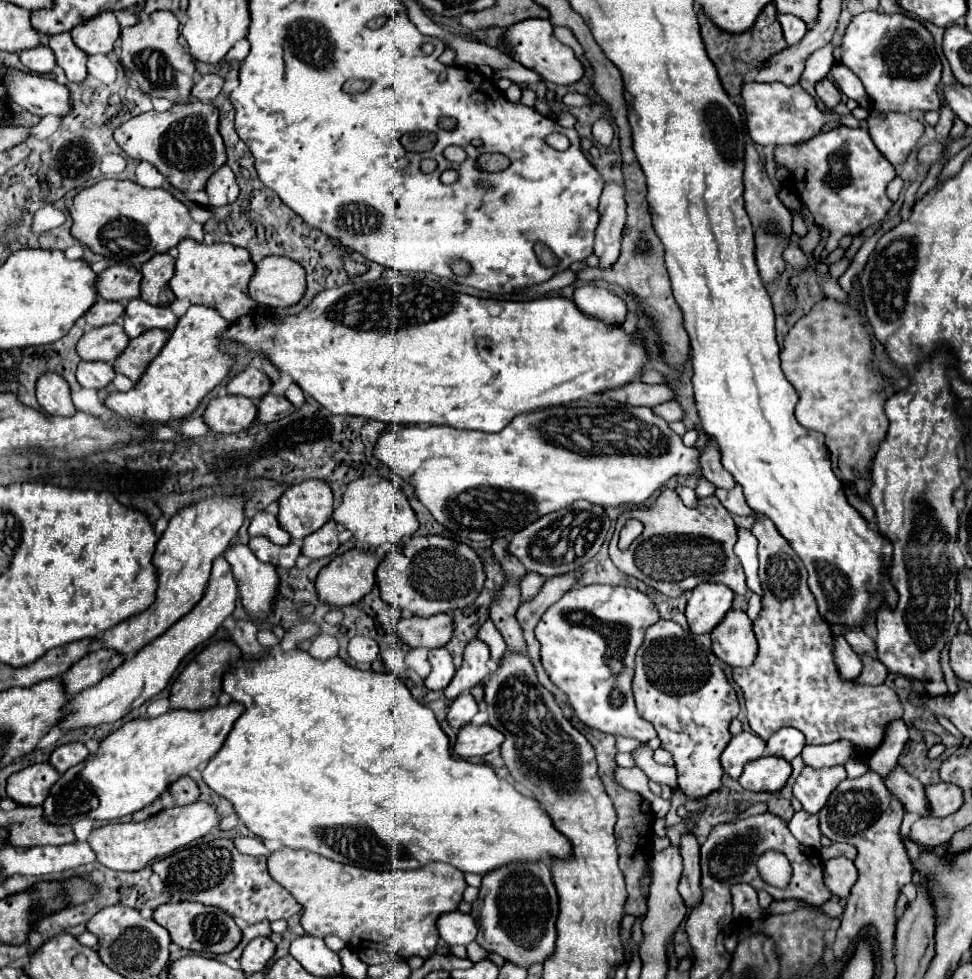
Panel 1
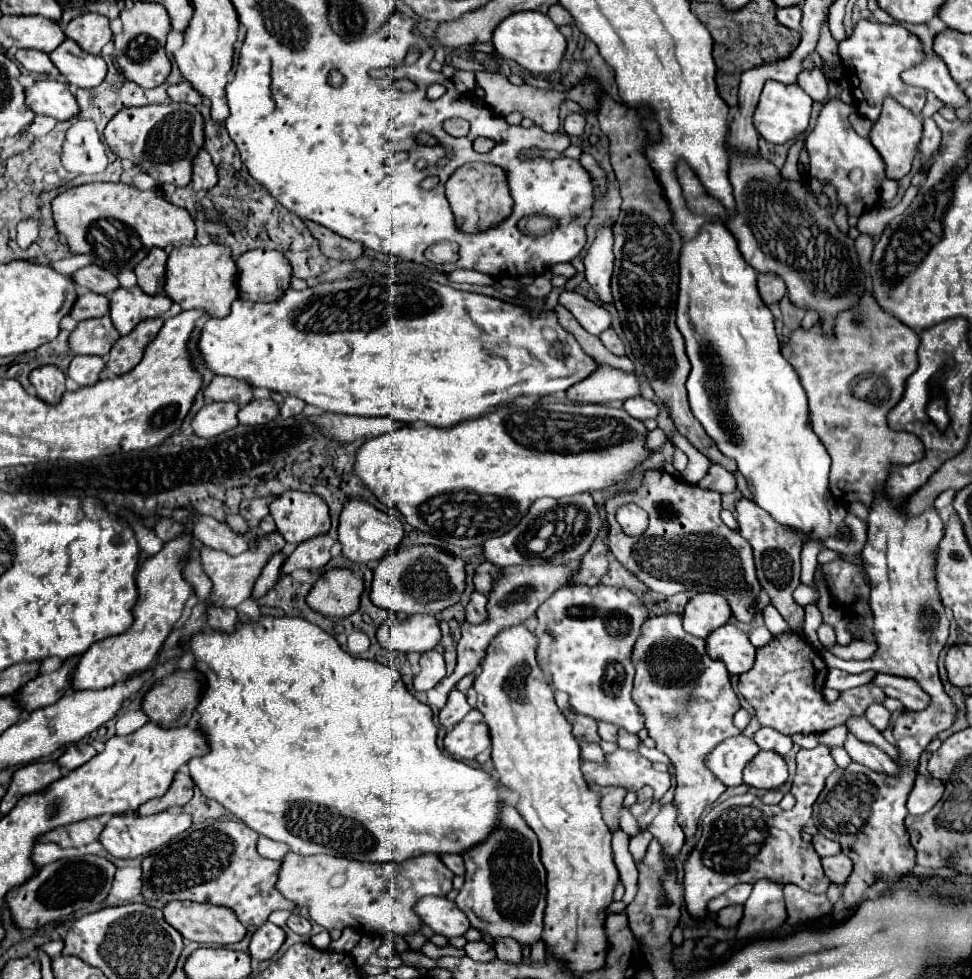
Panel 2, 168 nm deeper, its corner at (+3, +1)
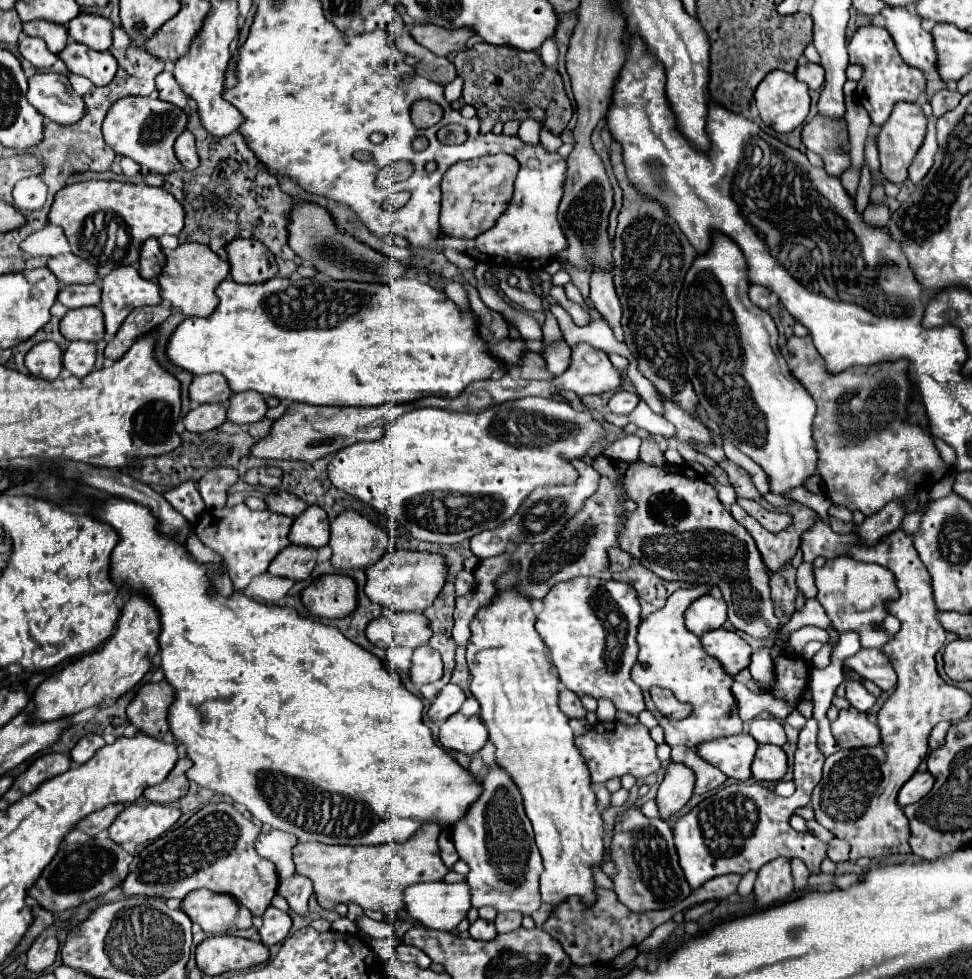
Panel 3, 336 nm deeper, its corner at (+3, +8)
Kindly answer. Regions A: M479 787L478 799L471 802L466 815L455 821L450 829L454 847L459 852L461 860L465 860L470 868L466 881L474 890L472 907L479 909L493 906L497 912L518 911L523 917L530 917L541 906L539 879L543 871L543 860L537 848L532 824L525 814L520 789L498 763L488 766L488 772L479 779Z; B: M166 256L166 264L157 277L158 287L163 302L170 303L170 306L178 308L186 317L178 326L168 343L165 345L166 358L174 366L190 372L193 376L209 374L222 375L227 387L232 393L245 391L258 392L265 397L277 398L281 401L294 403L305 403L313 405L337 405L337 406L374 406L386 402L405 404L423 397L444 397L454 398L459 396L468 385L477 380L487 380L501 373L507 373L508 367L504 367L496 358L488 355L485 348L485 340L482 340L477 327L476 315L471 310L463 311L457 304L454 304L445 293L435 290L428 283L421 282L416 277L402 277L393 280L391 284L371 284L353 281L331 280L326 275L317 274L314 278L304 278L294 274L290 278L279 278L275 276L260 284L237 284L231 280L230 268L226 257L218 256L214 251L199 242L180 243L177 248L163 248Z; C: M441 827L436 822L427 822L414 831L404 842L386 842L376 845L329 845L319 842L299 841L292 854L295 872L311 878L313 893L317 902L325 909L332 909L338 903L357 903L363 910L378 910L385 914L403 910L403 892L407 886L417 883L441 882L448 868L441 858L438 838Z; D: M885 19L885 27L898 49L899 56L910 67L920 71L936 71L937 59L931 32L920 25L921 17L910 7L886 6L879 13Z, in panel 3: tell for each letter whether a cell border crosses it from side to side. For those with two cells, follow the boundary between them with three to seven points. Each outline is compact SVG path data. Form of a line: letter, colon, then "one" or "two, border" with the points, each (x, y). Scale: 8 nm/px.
A: one
B: two, border (228, 277), (215, 288), (217, 303), (208, 315), (186, 317)
C: one
D: one

